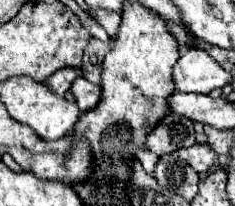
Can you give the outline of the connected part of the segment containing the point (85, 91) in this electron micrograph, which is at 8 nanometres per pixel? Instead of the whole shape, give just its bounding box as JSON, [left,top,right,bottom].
[72,78,100,112]

